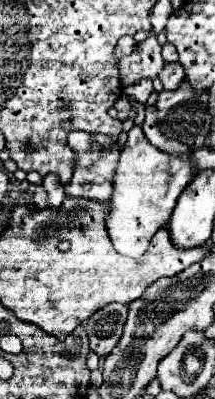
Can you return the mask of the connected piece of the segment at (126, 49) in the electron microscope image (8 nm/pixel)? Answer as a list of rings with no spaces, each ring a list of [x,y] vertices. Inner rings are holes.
[[[123,37],[123,39],[119,39],[119,43],[117,43],[117,47],[115,47],[115,57],[117,59],[121,59],[121,57],[125,57],[125,55],[129,55],[131,51],[133,51],[133,47],[135,47],[135,41],[133,41],[133,37]]]

